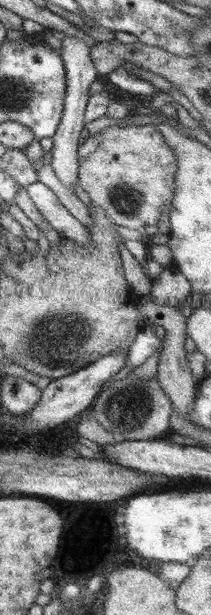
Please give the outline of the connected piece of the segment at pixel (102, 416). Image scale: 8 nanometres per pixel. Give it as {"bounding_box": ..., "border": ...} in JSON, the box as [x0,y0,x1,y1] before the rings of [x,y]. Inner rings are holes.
{"bounding_box":[89,376,174,441],"border":[[[156,376],[152,378],[126,377],[112,378],[107,381],[100,393],[95,397],[89,408],[97,422],[113,434],[115,440],[126,441],[147,436],[155,439],[156,436],[169,430],[169,418],[174,405],[163,392]]]}

